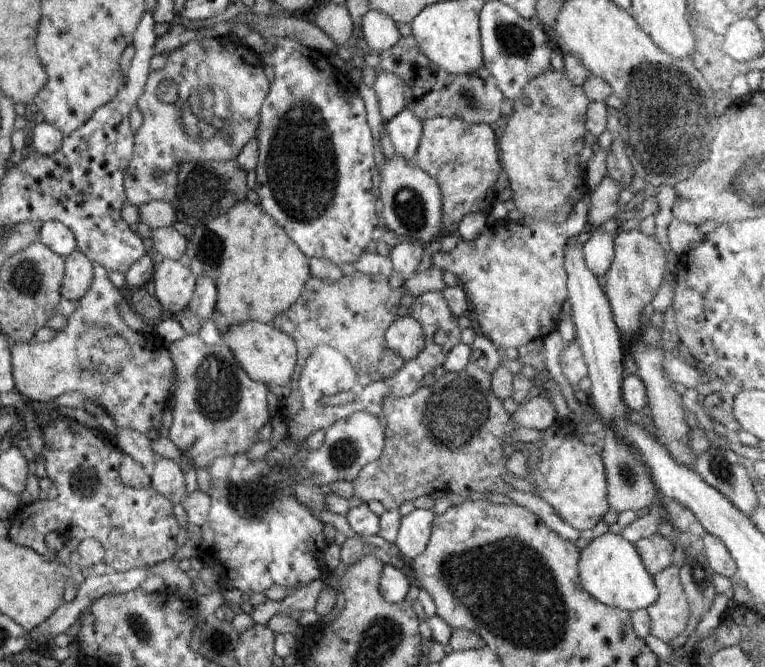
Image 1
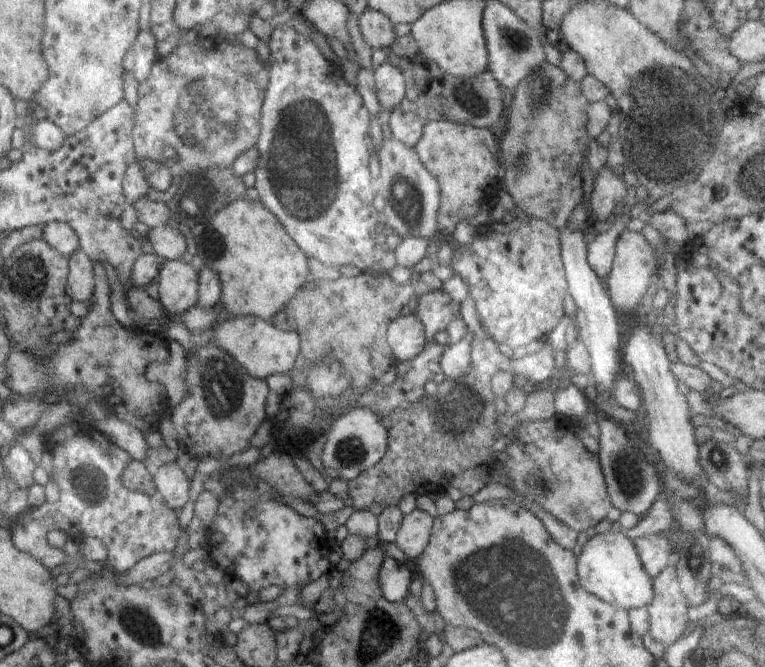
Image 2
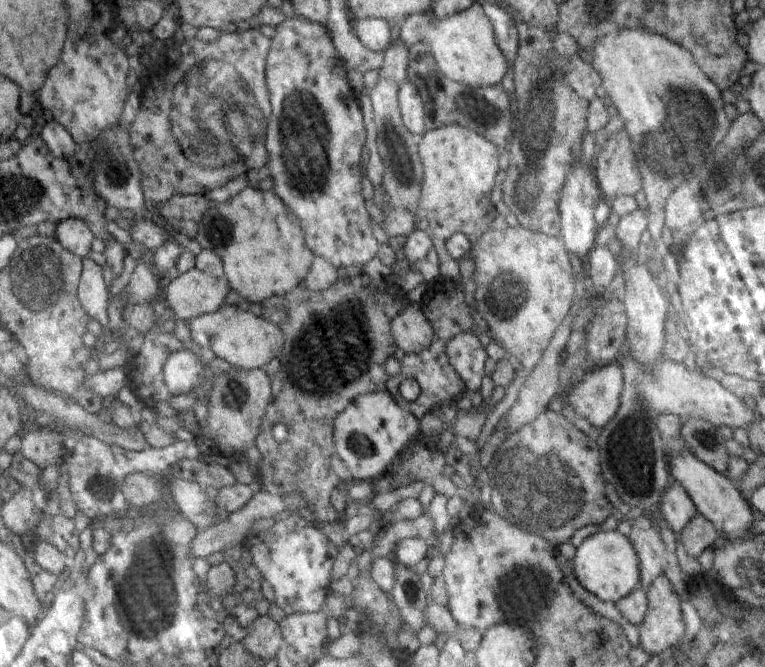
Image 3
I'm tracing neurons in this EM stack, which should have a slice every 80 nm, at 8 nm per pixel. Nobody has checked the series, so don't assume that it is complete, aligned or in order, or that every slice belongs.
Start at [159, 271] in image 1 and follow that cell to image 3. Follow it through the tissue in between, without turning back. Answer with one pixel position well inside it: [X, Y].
[193, 293]

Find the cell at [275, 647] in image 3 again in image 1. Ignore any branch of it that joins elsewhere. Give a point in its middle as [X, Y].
[254, 652]

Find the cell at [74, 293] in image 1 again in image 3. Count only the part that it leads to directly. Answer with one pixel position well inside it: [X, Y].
[93, 293]

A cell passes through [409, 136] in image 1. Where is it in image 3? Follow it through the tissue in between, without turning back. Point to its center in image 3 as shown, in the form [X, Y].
[411, 106]

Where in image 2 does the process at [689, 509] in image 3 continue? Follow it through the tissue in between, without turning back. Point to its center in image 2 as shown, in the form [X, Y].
[661, 518]

